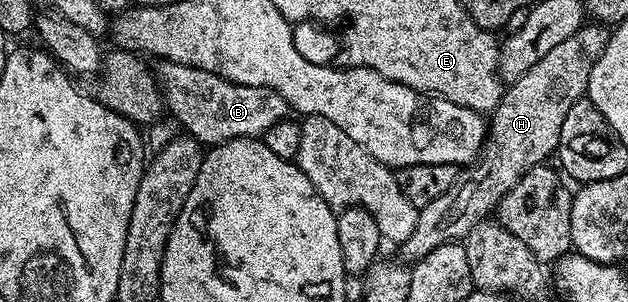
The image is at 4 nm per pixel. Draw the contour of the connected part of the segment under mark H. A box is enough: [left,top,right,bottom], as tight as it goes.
[402,23,609,262]

